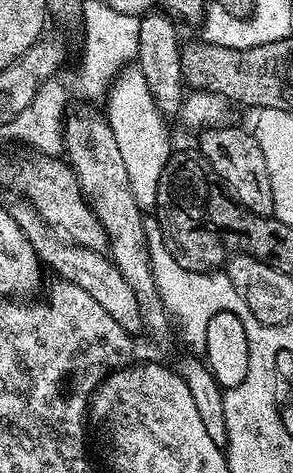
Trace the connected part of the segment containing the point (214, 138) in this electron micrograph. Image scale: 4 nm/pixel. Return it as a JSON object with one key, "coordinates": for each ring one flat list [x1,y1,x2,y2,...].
{"coordinates":[[227,126,210,129,209,138,202,140,199,152,209,161,233,201,259,216,270,217,273,213,271,176,267,176,267,160,263,160,263,148,259,148,256,133,249,131,248,134,237,126]]}

